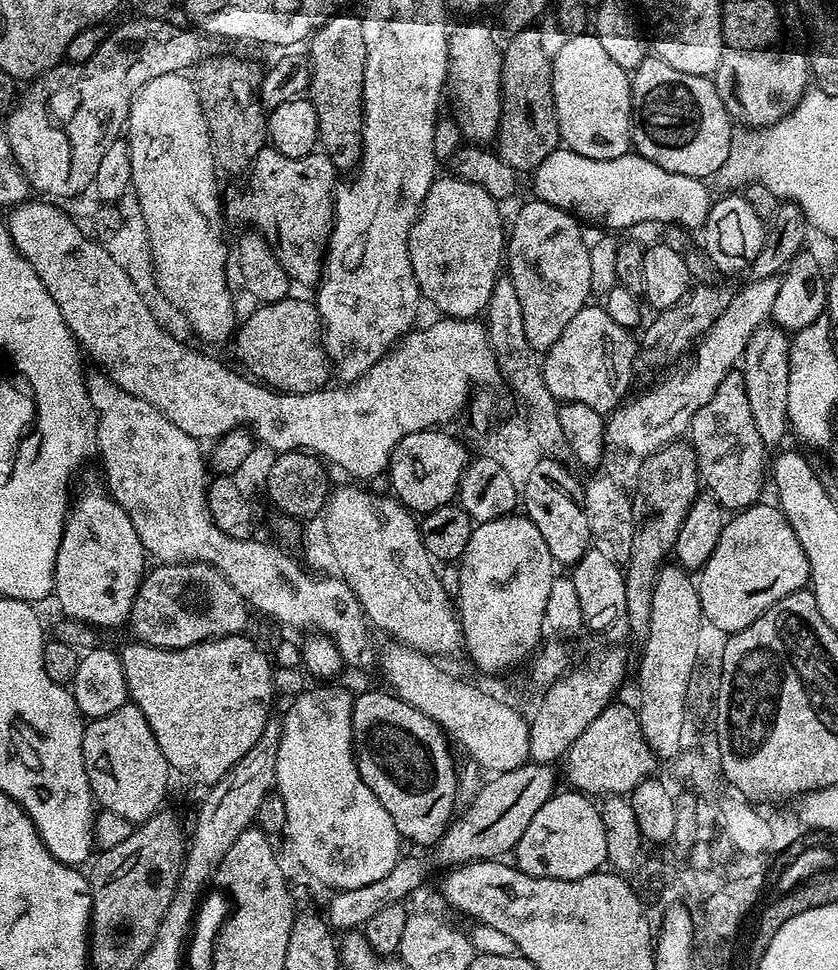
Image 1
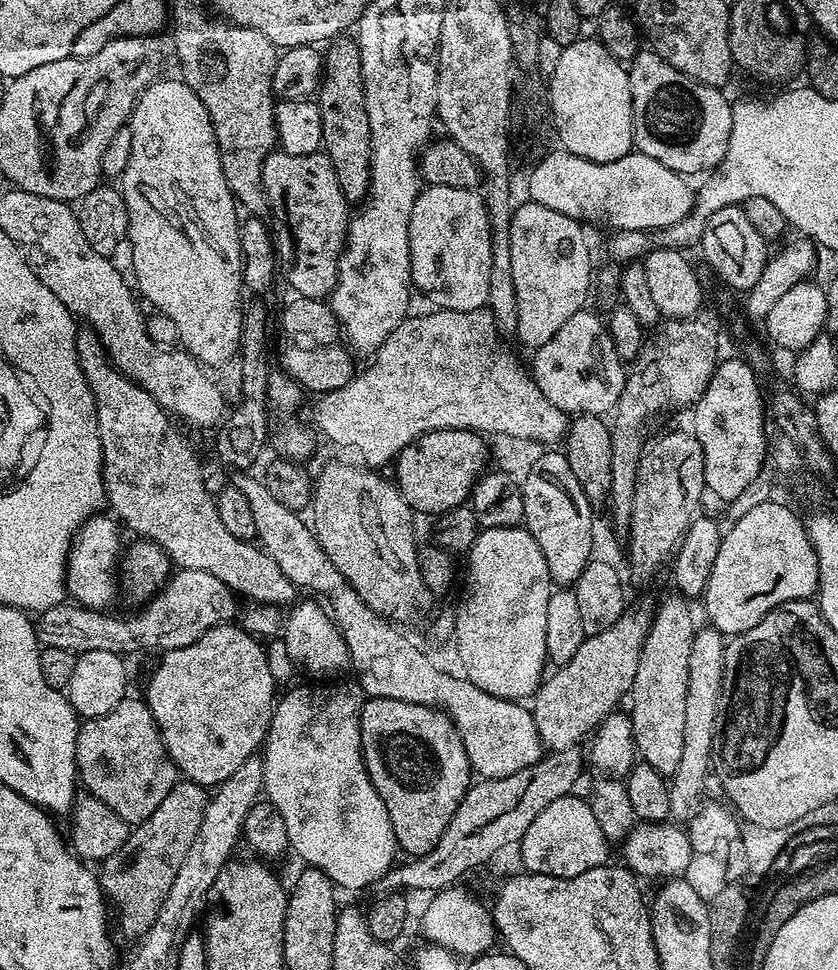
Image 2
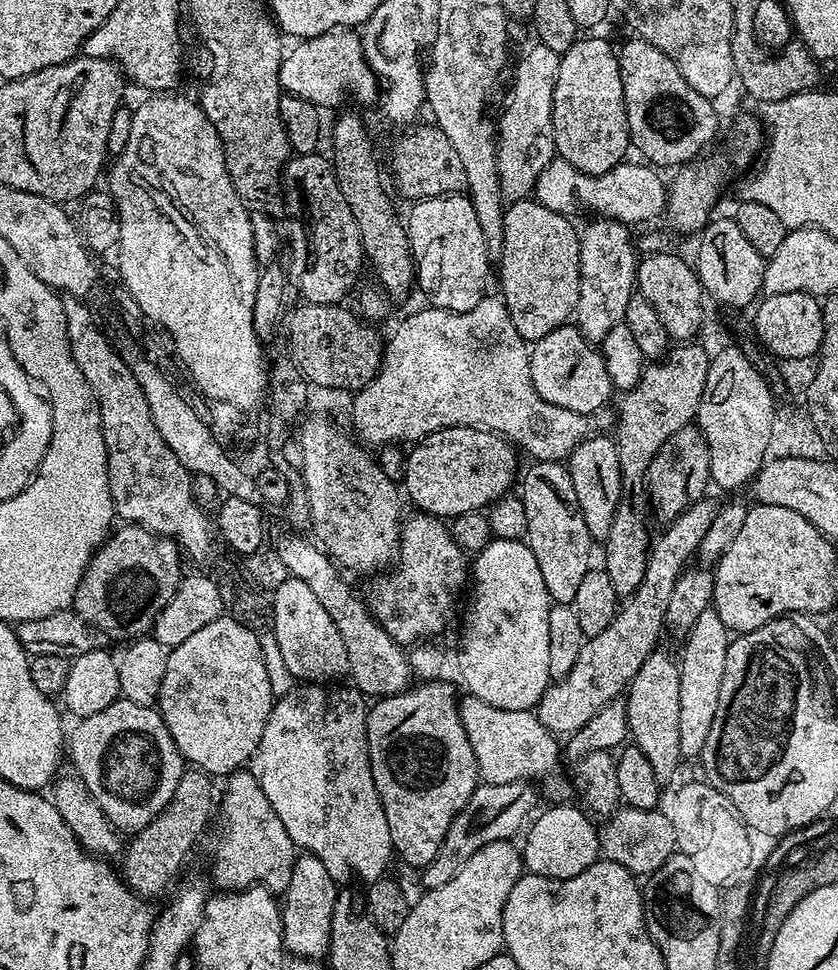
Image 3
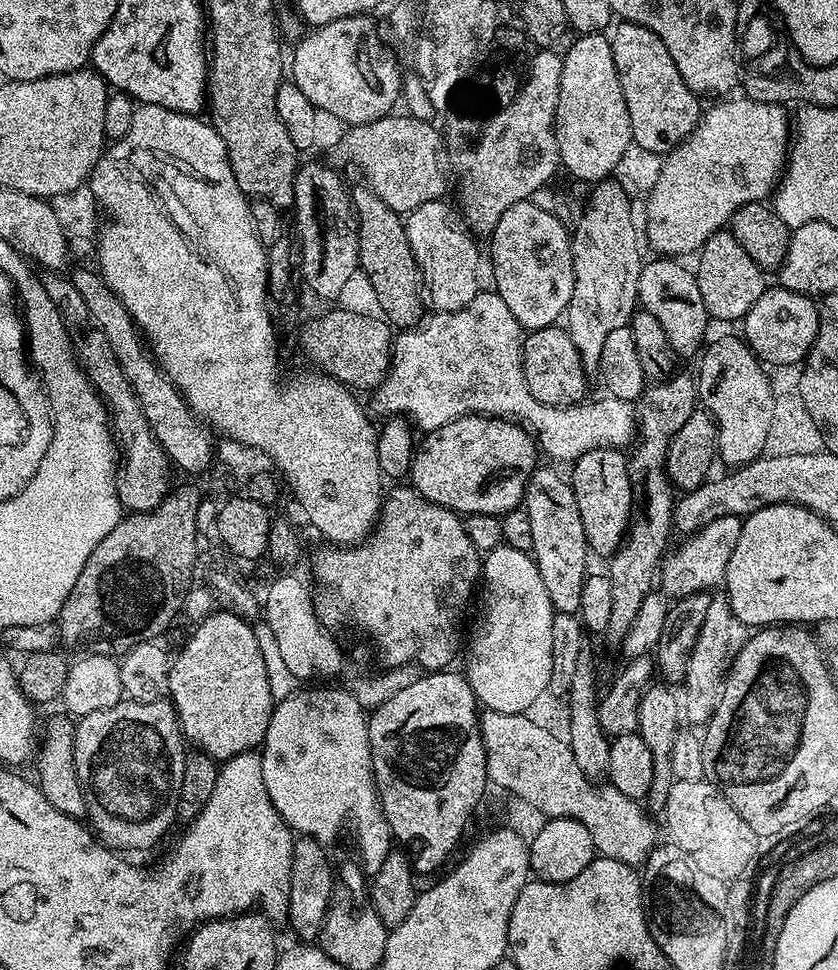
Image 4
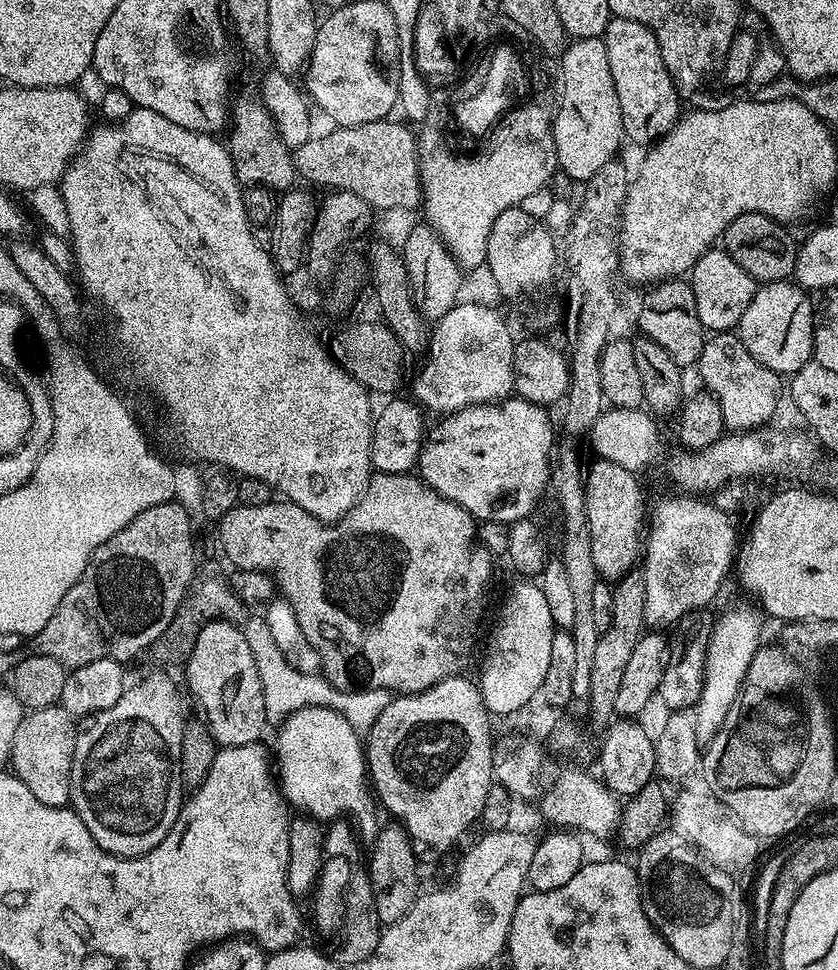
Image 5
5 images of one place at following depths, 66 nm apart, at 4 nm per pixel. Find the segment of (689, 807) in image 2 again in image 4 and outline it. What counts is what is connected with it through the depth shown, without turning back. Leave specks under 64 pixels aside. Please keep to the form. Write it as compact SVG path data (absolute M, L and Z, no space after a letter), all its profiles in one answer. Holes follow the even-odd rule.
M722 590L715 591L710 600L709 609L706 610L705 621L702 629L699 630L698 640L694 644L694 650L691 651L686 674L682 681L682 689L684 688L682 714L687 723L689 721L692 724L704 726L711 719L719 700L724 673L732 650L730 642L734 626L736 627L736 619L730 610L727 593Z

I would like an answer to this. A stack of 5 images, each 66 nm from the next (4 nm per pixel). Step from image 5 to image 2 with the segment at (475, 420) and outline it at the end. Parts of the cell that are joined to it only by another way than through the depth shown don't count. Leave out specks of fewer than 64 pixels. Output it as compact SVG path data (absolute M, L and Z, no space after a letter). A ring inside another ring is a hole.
M447 428L422 434L400 451L394 461L394 483L413 513L439 514L461 507L471 497L472 487L485 471L484 463L490 460L490 448L484 440L481 433L470 432L467 428Z

